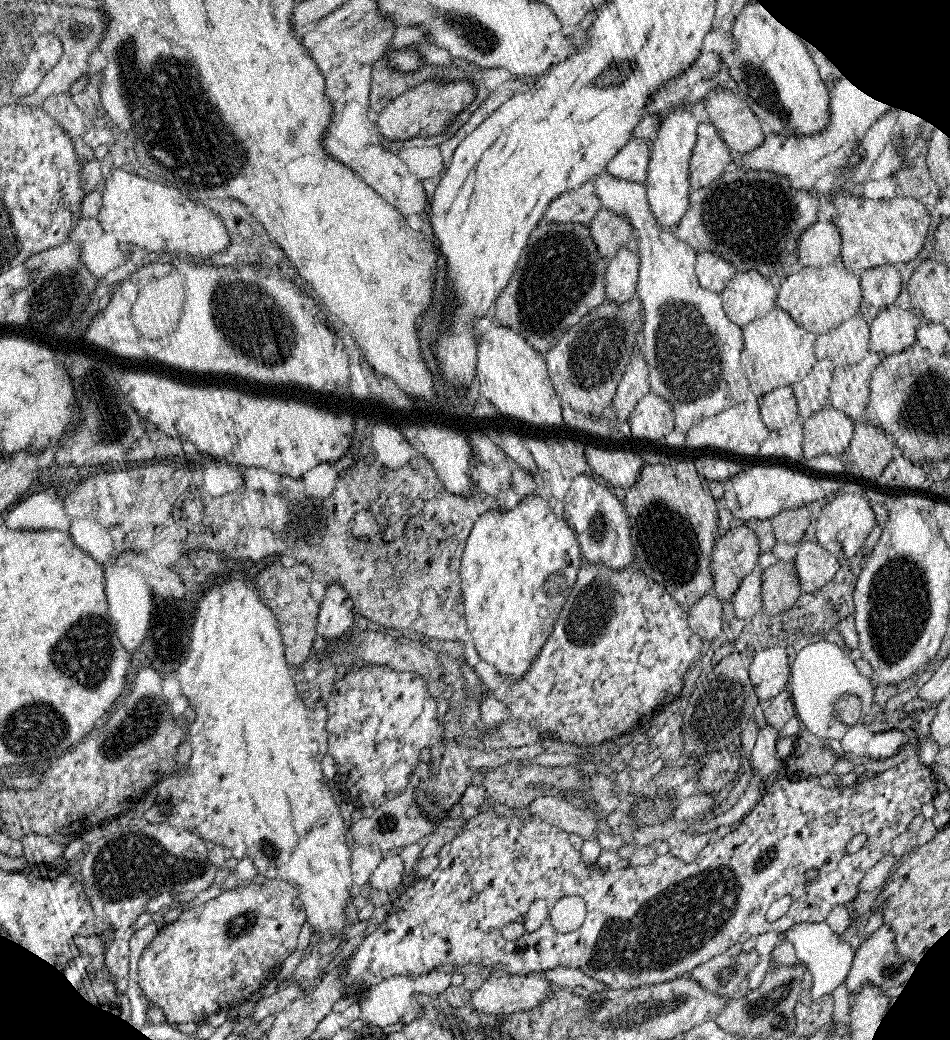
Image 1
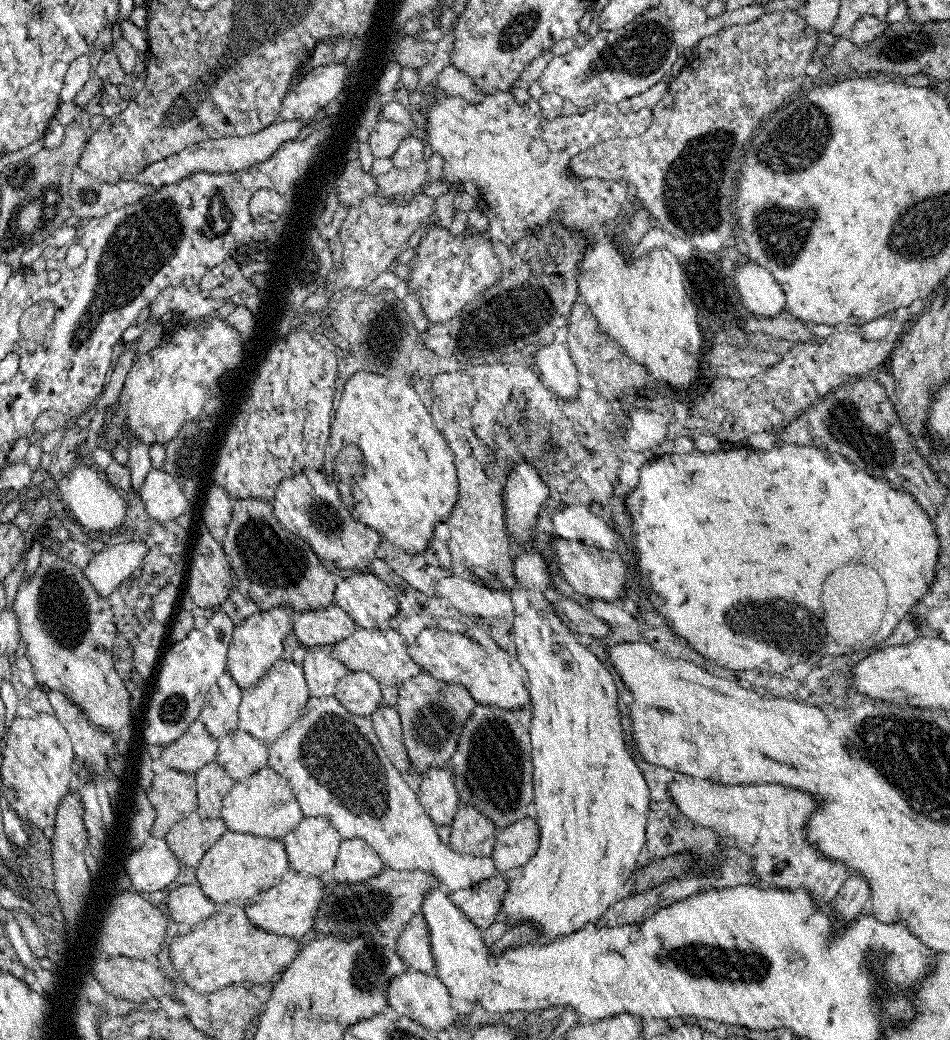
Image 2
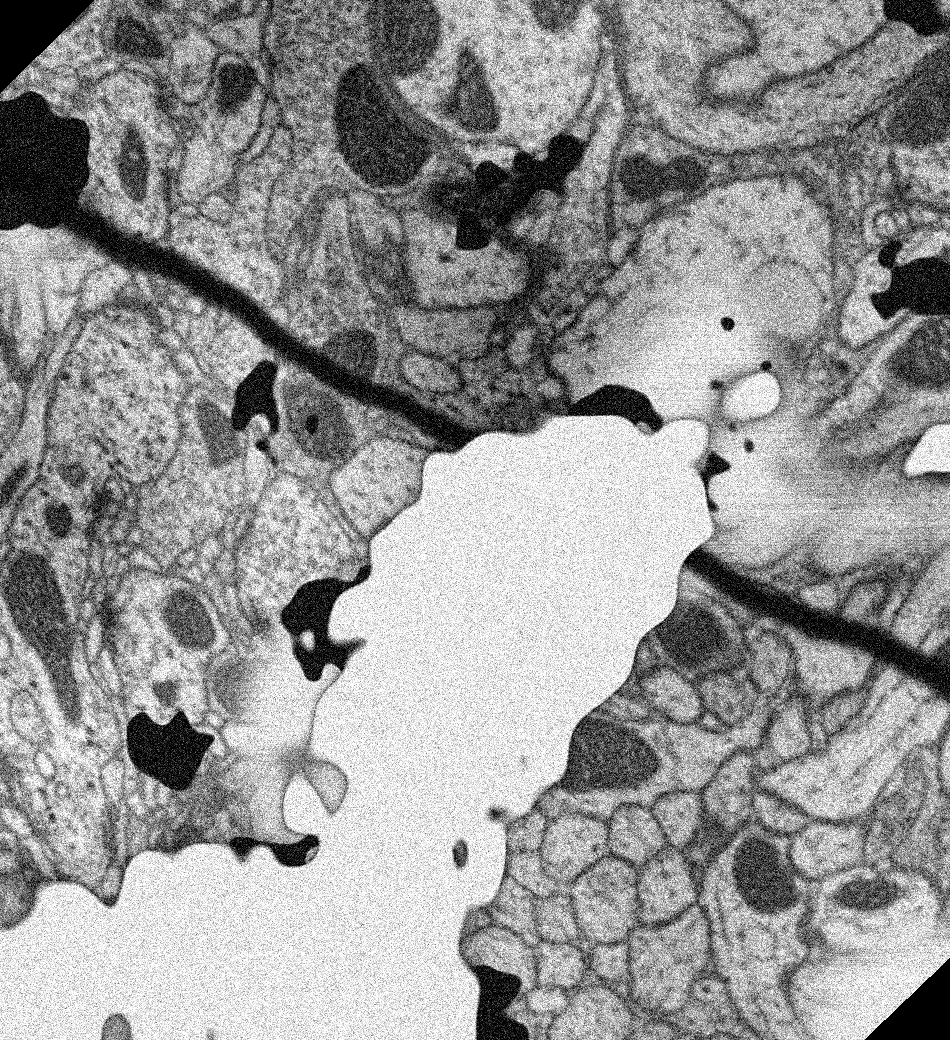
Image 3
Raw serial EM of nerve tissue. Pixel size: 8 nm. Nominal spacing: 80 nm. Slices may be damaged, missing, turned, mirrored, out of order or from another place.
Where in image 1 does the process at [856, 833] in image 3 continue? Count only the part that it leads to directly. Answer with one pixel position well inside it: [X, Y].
[740, 130]

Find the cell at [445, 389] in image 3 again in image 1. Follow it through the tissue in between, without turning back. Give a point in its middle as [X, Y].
[335, 618]

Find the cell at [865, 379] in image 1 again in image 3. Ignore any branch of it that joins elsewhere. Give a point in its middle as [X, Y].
[509, 904]

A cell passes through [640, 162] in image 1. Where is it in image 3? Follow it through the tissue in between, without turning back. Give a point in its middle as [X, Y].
[787, 736]

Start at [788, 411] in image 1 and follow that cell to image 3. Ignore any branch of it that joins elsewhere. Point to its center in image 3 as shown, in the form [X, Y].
[520, 828]

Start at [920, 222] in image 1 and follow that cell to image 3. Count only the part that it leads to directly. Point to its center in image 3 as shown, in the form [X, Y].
[664, 960]

